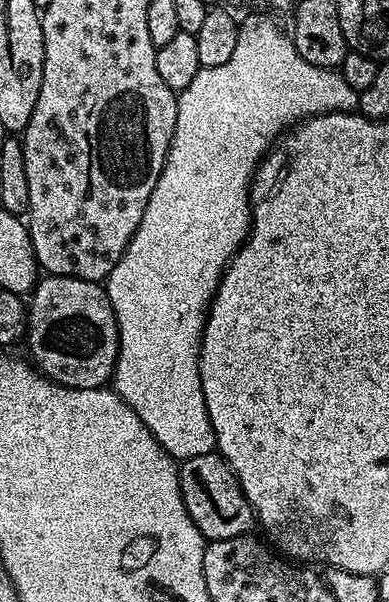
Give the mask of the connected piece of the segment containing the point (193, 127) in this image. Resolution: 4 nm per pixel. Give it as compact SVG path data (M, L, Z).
M247 17L242 18L237 35L237 48L233 55L221 67L199 68L193 83L189 87L178 90L177 100L177 123L173 131L171 146L167 152L167 162L163 164L161 175L157 179L157 187L153 187L153 195L149 195L149 203L145 207L145 215L141 215L141 223L137 231L129 239L121 259L113 267L113 271L105 278L107 298L115 312L117 319L117 331L119 332L119 354L115 360L115 376L113 388L119 394L119 398L149 427L153 439L162 447L168 455L174 457L176 462L182 463L194 456L216 452L215 432L209 423L209 411L205 411L205 395L201 391L201 375L199 374L199 344L203 338L203 328L207 322L207 310L211 307L211 301L215 292L219 290L219 280L227 269L227 264L234 257L243 242L247 240L247 234L251 231L251 183L259 162L267 156L274 142L278 141L281 134L292 128L296 123L306 121L309 117L316 117L322 113L353 113L359 108L359 94L349 83L345 83L342 72L339 69L326 69L317 67L305 59L297 51L294 40L283 34L283 29L271 17Z

